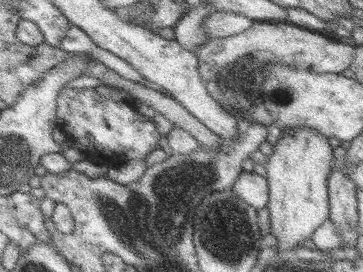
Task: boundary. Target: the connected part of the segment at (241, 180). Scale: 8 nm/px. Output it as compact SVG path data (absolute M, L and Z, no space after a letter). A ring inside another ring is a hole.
M242 171L235 179L231 189L241 202L248 204L256 211L266 207L268 186L263 176Z

